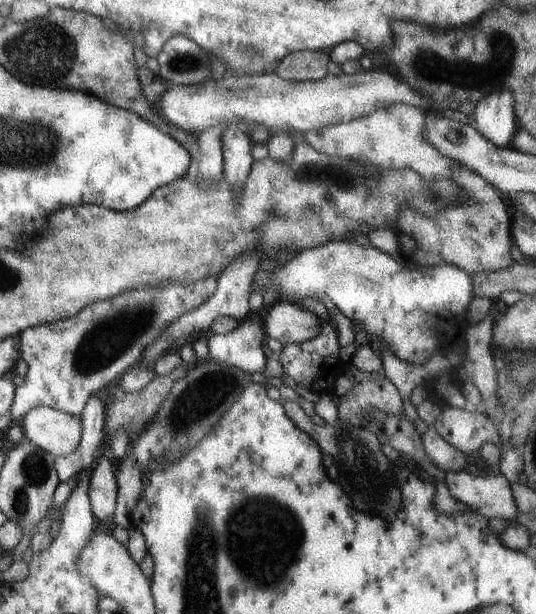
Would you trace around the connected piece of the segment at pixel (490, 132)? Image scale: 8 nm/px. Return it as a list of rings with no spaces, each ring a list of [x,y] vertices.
[[[501,89],[478,100],[475,128],[494,145],[507,148],[519,131],[515,127],[515,117],[514,96],[509,89]]]

